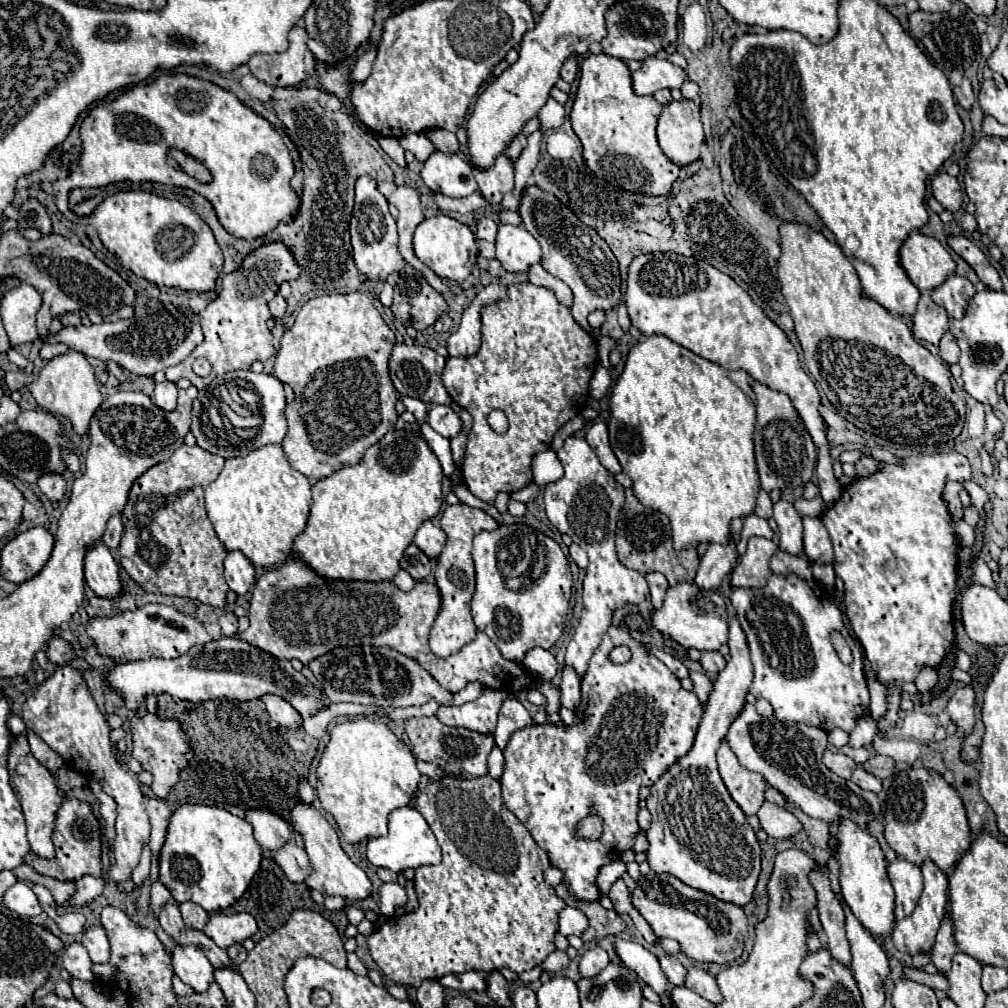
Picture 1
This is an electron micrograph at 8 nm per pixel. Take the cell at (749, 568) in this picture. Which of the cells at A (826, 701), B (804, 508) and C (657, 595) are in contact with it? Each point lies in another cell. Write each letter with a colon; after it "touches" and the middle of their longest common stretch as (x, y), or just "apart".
A: touches (754, 587)
B: apart
C: apart

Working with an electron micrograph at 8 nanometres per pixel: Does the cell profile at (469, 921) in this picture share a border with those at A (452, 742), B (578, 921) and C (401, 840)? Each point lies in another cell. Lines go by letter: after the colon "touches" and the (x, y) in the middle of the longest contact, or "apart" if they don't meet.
A: touches (470, 777)
B: touches (558, 919)
C: touches (433, 835)

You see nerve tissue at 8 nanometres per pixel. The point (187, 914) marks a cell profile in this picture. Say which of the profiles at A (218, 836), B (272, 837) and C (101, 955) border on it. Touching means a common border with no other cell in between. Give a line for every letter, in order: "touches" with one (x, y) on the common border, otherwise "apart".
A: touches (196, 903)
B: apart
C: apart

